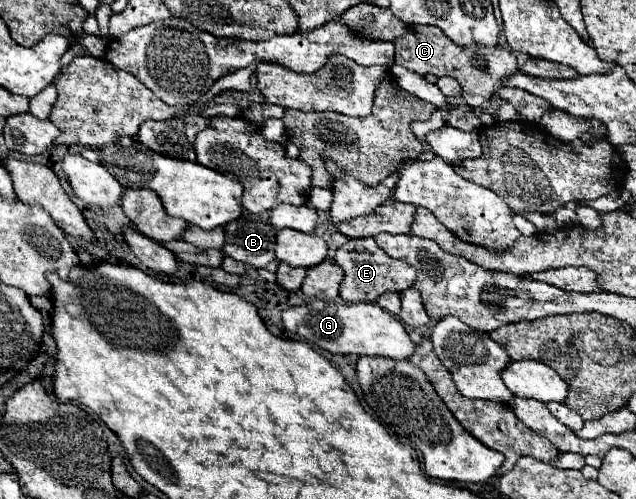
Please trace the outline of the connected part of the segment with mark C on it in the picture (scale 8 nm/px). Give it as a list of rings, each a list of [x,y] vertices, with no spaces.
[[[410,25],[406,35],[396,39],[394,45],[396,45],[396,59],[394,59],[394,63],[402,65],[402,67],[406,67],[406,69],[410,69],[410,71],[414,71],[418,75],[432,73],[436,77],[442,77],[442,75],[454,77],[462,85],[462,95],[464,95],[464,99],[466,99],[466,103],[470,107],[482,107],[484,101],[490,101],[494,97],[494,93],[504,87],[502,81],[506,77],[510,77],[510,73],[516,71],[514,55],[504,51],[504,49],[490,49],[490,53],[494,53],[496,57],[498,57],[498,53],[502,55],[504,75],[502,73],[492,73],[492,71],[488,71],[488,67],[476,65],[476,59],[474,59],[476,53],[472,49],[458,47],[436,26]]]

